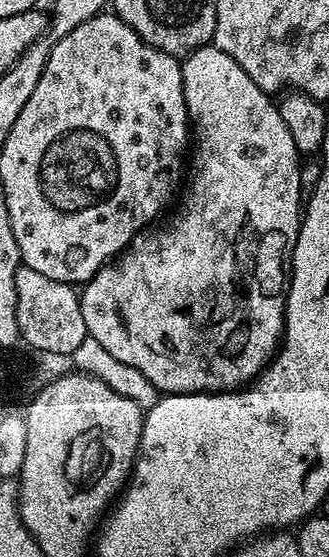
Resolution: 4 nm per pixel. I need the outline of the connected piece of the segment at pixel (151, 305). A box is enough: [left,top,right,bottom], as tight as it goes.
[79,44,303,395]

